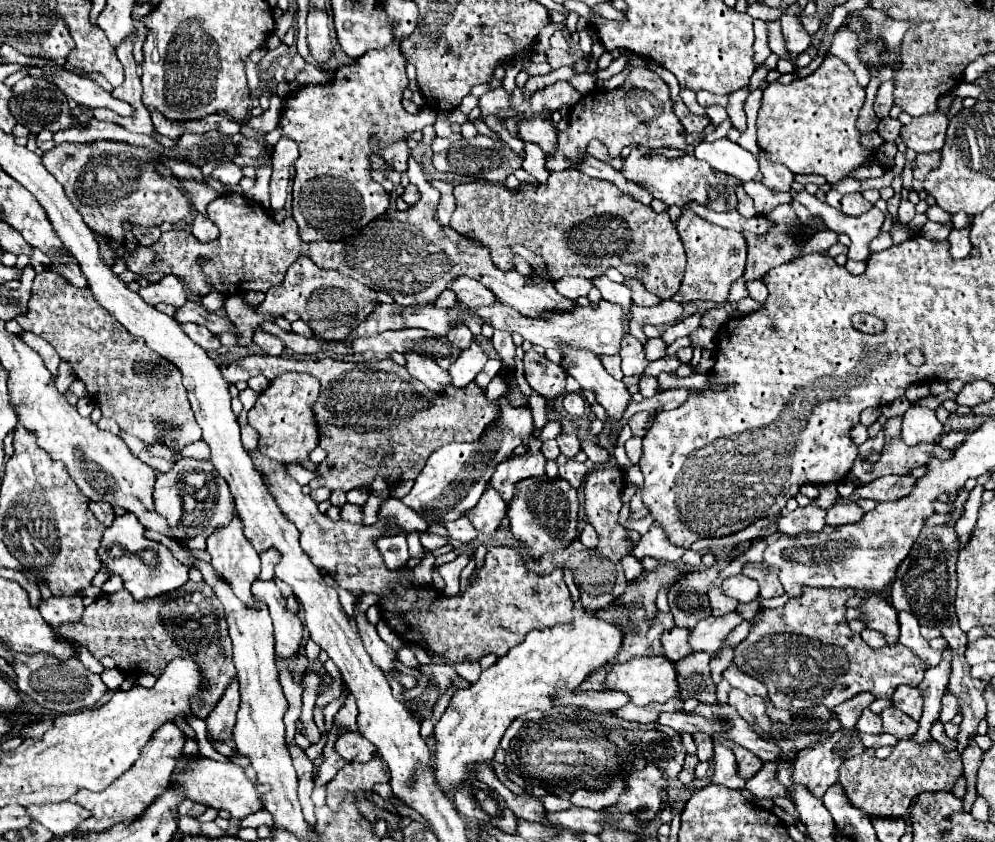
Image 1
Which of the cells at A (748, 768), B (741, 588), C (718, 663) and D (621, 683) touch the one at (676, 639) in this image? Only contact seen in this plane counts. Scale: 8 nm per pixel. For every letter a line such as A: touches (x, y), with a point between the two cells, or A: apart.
A: apart
B: apart
C: apart
D: touches (668, 658)

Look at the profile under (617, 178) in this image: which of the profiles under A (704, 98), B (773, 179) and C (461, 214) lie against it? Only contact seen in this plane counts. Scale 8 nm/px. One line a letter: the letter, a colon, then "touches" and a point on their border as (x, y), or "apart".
A: apart
B: apart
C: touches (611, 183)

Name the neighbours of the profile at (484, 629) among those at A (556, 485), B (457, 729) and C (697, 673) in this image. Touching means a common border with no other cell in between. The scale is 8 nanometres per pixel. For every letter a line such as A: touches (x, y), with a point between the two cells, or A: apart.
A: touches (524, 548)
B: touches (540, 629)
C: apart

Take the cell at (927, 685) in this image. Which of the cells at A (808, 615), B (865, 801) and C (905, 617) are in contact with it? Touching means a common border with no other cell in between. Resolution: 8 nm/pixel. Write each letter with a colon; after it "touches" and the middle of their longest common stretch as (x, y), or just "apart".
A: touches (923, 678)
B: touches (921, 742)
C: touches (938, 661)

